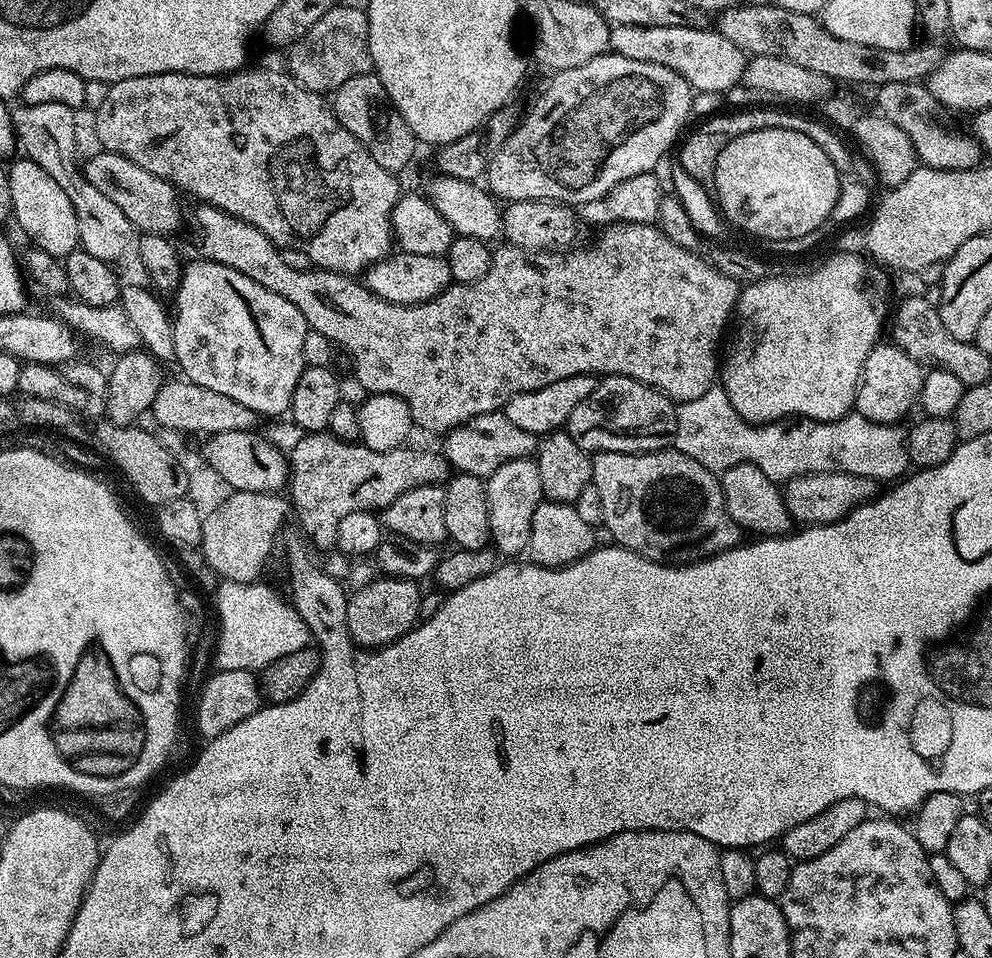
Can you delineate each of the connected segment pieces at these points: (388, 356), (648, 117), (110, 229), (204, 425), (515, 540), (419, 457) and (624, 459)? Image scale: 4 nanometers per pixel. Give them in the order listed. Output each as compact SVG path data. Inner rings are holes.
M197 203L192 212L192 232L196 235L196 244L200 247L199 255L205 260L213 260L216 264L230 266L238 270L238 274L246 274L258 286L266 286L266 290L274 290L274 294L286 298L306 318L309 329L318 334L326 334L337 349L344 348L346 355L352 359L352 372L356 380L368 394L390 394L402 398L412 415L413 425L417 429L425 428L428 432L446 434L454 426L465 424L470 418L478 418L478 414L498 412L504 403L514 394L522 394L526 390L538 390L542 386L550 386L550 382L562 382L562 378L574 378L578 374L593 375L597 378L605 376L629 376L651 388L659 388L669 400L685 404L694 398L702 398L706 390L710 390L718 380L718 352L716 347L724 336L724 327L729 327L736 311L736 299L740 297L741 285L726 274L716 269L715 264L704 260L696 252L688 252L682 246L674 246L670 238L656 224L621 224L609 223L609 228L596 240L593 248L573 247L562 252L527 252L521 248L503 246L496 248L492 254L490 270L486 270L486 278L473 284L453 283L445 292L432 300L421 304L395 304L386 302L364 287L359 279L343 272L329 272L326 268L313 266L310 270L294 270L282 262L282 254L275 244L262 234L250 222L242 222L222 210L209 204Z
M611 50L605 52L603 56L592 58L590 62L585 62L582 66L557 71L551 78L553 80L541 90L540 97L533 102L532 109L525 116L523 113L522 119L510 134L510 138L506 138L506 142L498 150L498 154L494 154L494 158L490 162L486 173L486 184L493 197L499 198L501 201L554 200L557 204L569 206L592 204L595 200L603 201L608 192L614 190L614 186L618 186L618 182L626 182L626 178L634 178L634 174L653 171L657 167L655 164L671 150L672 143L674 143L674 148L677 141L681 139L682 133L685 131L684 123L693 115L694 89L686 82L686 78L682 78L677 72L666 66L658 66L650 62L634 62L634 58L622 58L617 52Z
M45 102L42 106L29 104L21 109L14 116L19 151L27 159L42 166L42 170L46 170L46 174L50 174L50 178L54 178L54 182L58 182L58 186L66 190L66 198L70 198L74 215L78 217L80 248L94 254L94 258L116 262L127 248L129 251L133 247L134 229L130 218L122 214L122 209L112 199L106 198L102 190L90 186L90 182L84 177L81 161L76 161L77 109L62 106L62 102Z
M177 378L161 383L158 394L150 409L153 416L164 428L172 432L189 432L192 436L207 438L214 434L230 434L230 430L251 432L257 426L258 417L250 410L250 406L242 406L242 402L234 402L234 398L226 398L226 394L218 394L207 386L198 386L194 382Z
M535 459L515 460L506 462L506 466L498 466L498 470L494 470L494 474L487 477L486 487L488 490L486 502L492 535L491 547L504 558L519 557L516 556L519 552L527 553L530 542L530 522L544 494Z
M327 431L310 432L301 435L301 440L290 451L290 508L294 513L295 523L299 531L310 541L311 547L336 548L338 522L346 518L346 514L355 512L375 512L390 506L398 494L416 488L420 484L440 484L450 476L450 465L443 455L427 452L426 449L405 446L394 450L370 450L365 444L351 440L339 440Z
M661 450L659 452L598 452L592 456L592 485L598 490L602 498L603 527L613 536L619 547L630 550L642 558L652 560L655 564L692 564L696 560L705 560L708 556L716 556L719 552L725 552L735 548L741 543L742 530L734 522L732 514L726 510L724 501L724 486L721 477L702 466L702 462L694 462L694 458L686 458L686 454L675 450Z

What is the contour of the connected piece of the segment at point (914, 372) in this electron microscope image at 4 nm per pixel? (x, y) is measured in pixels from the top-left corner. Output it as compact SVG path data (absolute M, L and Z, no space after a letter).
M877 343L863 363L863 374L856 389L854 405L857 415L879 424L899 423L910 408L915 407L924 381L924 373L923 365L910 358L896 345Z

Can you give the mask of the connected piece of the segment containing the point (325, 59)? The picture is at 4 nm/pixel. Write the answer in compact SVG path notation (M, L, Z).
M331 8L301 40L295 40L287 49L288 75L294 77L300 85L311 92L321 94L335 93L342 82L350 82L350 78L373 71L370 50L368 49L368 14L363 8Z

